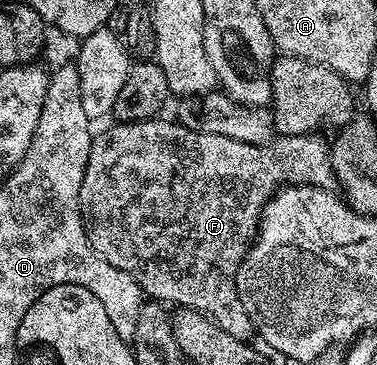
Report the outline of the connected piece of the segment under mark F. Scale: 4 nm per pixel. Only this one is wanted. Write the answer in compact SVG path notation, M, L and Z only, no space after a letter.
M164 119L135 120L132 124L116 122L113 123L113 128L108 128L105 132L97 131L93 135L90 158L86 162L86 170L82 174L82 190L80 191L80 214L84 217L85 228L88 229L88 240L92 243L92 249L106 262L110 262L110 266L133 276L145 297L159 302L169 300L172 306L193 308L195 312L200 312L203 316L209 317L219 328L226 330L226 334L247 341L248 335L251 337L254 329L252 323L248 320L242 302L236 296L236 271L244 261L244 255L248 252L250 242L256 239L260 224L260 213L264 211L264 205L272 198L274 191L279 186L327 185L329 183L327 180L333 179L329 145L327 143L324 145L319 140L321 137L316 134L277 135L271 144L247 144L246 142L238 142L234 138L222 138L222 134L195 132L186 126L182 126L179 122Z

